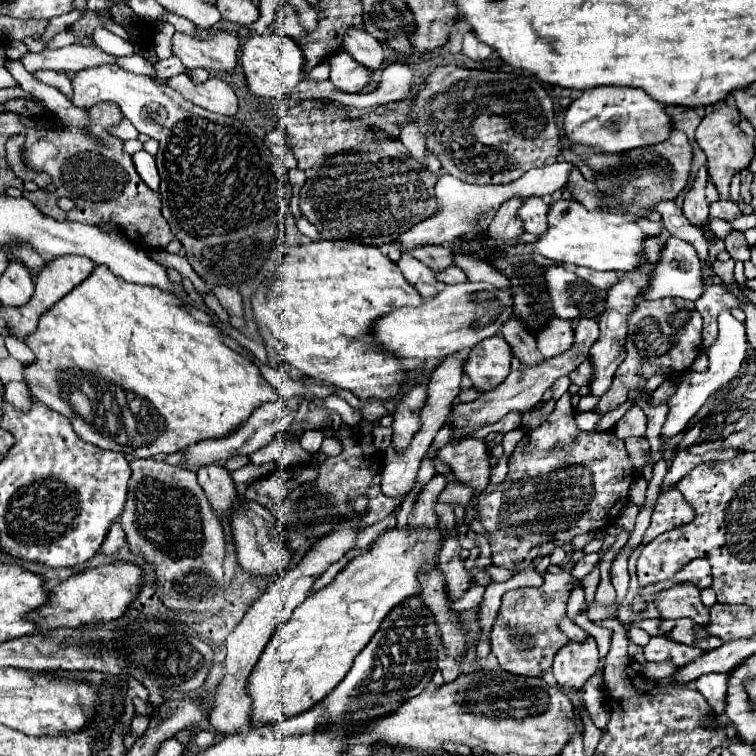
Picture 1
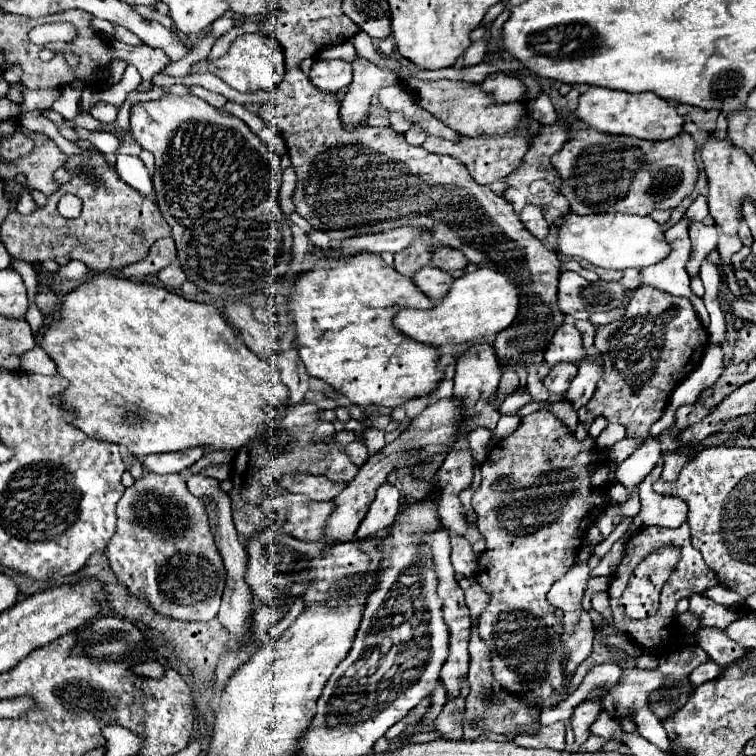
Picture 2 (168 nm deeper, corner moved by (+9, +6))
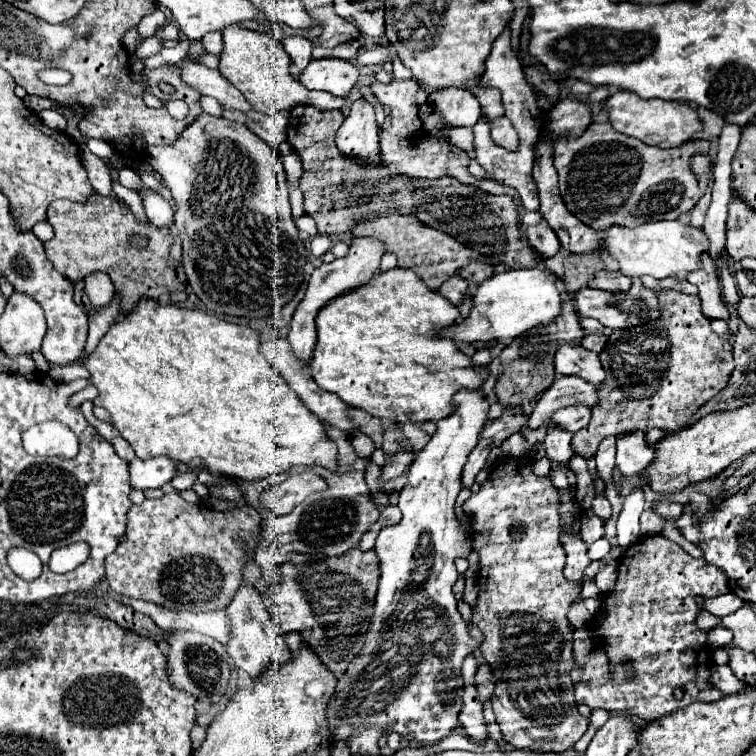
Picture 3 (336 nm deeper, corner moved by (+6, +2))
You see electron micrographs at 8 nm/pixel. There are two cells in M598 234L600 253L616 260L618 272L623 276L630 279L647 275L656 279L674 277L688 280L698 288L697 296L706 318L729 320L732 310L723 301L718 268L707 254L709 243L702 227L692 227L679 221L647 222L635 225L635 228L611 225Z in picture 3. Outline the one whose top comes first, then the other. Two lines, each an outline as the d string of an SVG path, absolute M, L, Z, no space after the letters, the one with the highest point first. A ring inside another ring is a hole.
M679 221L647 222L635 225L635 228L611 225L598 234L600 253L616 260L618 272L630 279L645 275L656 279L685 279L688 272L699 268L699 257L709 247L702 227L692 227Z
M707 252L700 255L699 268L688 272L685 280L698 288L697 296L700 297L702 312L706 318L729 320L732 310L723 301L718 268Z

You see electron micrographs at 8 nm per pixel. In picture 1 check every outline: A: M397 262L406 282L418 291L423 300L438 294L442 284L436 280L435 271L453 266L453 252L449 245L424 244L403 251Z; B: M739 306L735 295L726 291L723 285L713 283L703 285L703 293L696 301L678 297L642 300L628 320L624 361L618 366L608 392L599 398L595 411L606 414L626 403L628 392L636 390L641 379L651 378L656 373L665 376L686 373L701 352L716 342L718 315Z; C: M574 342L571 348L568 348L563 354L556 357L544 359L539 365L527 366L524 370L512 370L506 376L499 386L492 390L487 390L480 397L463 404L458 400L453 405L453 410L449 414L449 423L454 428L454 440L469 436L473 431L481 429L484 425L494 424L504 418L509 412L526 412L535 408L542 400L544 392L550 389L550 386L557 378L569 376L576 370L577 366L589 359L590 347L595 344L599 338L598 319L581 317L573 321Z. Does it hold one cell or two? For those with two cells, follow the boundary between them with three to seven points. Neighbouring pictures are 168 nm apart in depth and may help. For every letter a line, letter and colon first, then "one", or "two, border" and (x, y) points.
A: two, border (406, 253), (409, 253), (434, 271)
B: two, border (695, 301), (694, 307), (702, 319), (701, 340), (698, 346), (700, 352)
C: one

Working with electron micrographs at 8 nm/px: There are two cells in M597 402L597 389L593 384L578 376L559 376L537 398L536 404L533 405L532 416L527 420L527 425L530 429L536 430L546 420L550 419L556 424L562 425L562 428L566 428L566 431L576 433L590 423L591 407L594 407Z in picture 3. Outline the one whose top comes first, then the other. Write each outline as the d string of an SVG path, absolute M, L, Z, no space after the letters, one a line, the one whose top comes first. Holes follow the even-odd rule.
M559 376L554 383L537 398L532 416L527 420L530 429L536 430L551 419L554 412L575 404L594 407L598 402L597 389L587 380L578 376Z
M575 404L560 408L560 410L554 412L550 420L562 425L562 428L566 428L566 431L576 433L590 423L590 417L591 407L588 407L587 404Z

